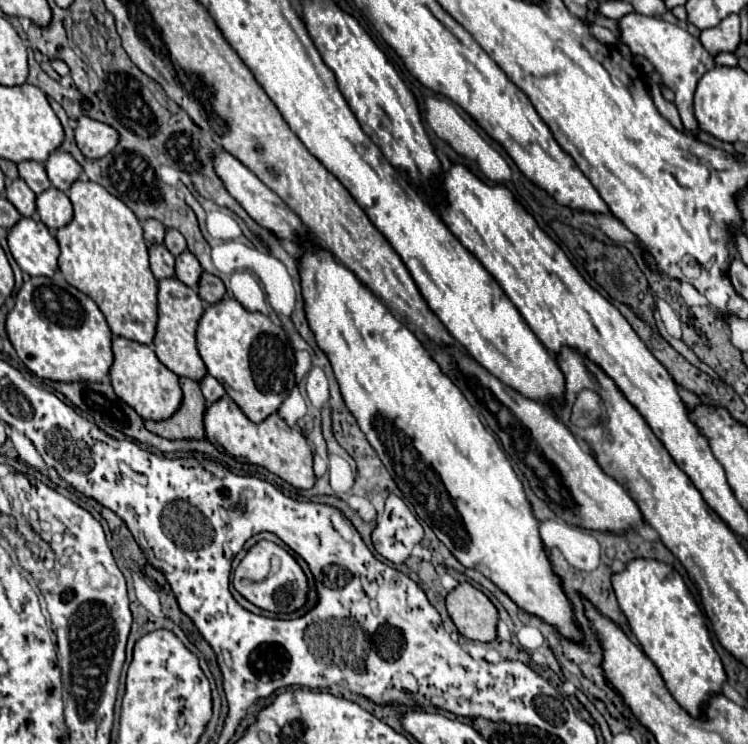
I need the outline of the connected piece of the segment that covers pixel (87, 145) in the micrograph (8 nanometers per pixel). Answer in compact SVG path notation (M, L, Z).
M83 115L79 117L75 127L75 141L85 157L99 159L105 157L117 145L119 133L111 125L105 125Z

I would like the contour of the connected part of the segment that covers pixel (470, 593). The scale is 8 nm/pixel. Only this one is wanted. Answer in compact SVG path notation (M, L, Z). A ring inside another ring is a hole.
M469 583L457 585L447 595L447 611L463 637L471 641L493 641L497 637L499 613L477 587Z

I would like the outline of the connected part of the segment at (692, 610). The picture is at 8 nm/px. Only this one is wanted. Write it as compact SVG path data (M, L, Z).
M633 559L621 573L611 575L611 585L619 607L627 617L631 633L639 641L643 653L657 667L669 693L693 717L703 717L703 707L709 697L721 691L725 671L713 649L703 613L681 575L667 563Z

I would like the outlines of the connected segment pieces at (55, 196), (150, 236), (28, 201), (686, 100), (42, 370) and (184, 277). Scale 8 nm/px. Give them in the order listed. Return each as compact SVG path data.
M49 187L49 191L37 195L37 213L49 231L55 233L73 219L73 205L63 191Z
M147 219L147 221L143 221L143 231L145 231L145 241L149 245L159 245L159 243L163 243L167 229L163 227L161 221Z
M23 179L11 181L5 189L5 197L17 207L17 211L23 217L33 217L35 215L35 193L27 187Z
M633 11L633 13L623 15L619 19L617 27L621 33L621 41L631 49L631 53L647 57L653 63L653 67L661 75L663 85L667 85L675 93L675 105L679 109L685 129L691 135L697 135L699 125L691 125L691 101L693 101L693 91L695 91L699 77L715 65L713 55L709 51L705 51L701 41L695 39L693 35L689 35L685 29L681 29L679 25L673 25L673 23L667 23L659 17L647 17L647 15Z
M61 273L55 277L31 277L23 283L15 297L15 307L7 315L7 333L9 339L19 355L19 359L41 379L51 381L89 381L89 383L101 383L109 377L109 369L113 365L113 351L111 351L111 339L113 333L105 321L105 315L99 311L95 301L81 293L79 289L71 287Z
M185 251L185 253L181 253L181 255L177 257L175 277L177 277L181 283L189 285L191 289L197 289L201 273L203 273L203 269L201 269L201 265L199 265L199 261L197 261L197 257L195 257L193 253Z

